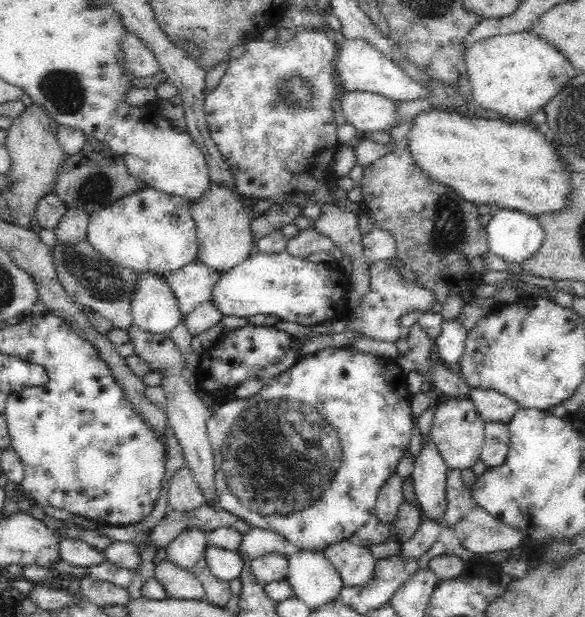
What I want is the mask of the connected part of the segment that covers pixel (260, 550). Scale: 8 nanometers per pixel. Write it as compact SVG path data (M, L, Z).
M252 528L243 535L239 549L249 560L265 556L267 553L285 554L287 540L283 535L263 528Z

